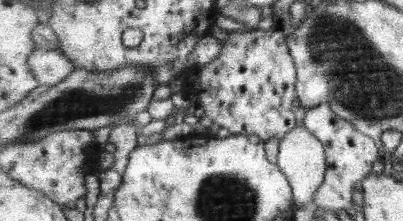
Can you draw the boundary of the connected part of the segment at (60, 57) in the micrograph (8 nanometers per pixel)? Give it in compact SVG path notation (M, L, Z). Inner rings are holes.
M36 48L29 56L29 64L40 85L54 86L62 83L75 69L75 63L61 49Z

